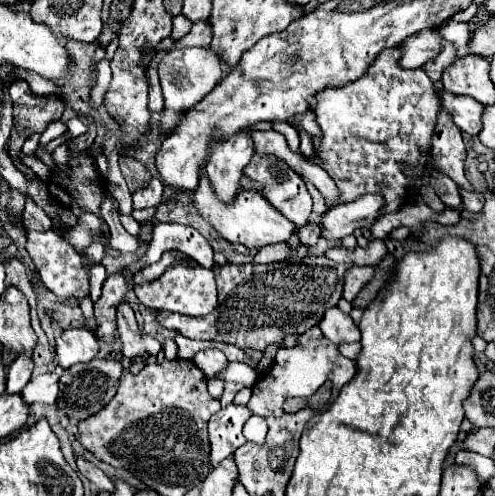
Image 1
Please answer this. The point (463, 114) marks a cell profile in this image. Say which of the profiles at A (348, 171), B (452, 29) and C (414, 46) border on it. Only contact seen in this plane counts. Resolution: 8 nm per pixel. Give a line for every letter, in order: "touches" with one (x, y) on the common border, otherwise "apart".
A: touches (439, 102)
B: apart
C: apart

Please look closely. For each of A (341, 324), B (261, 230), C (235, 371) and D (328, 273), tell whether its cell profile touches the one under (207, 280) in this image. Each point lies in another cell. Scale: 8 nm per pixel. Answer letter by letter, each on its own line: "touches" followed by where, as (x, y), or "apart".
A: apart
B: apart
C: apart
D: touches (193, 315)

